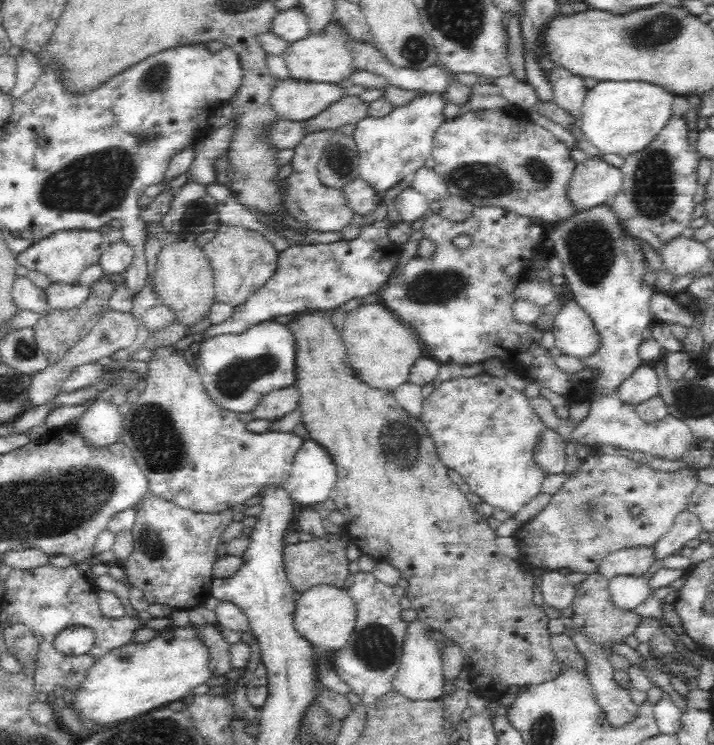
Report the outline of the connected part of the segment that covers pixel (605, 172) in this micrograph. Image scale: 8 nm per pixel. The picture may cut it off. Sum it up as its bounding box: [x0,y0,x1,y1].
[568,158,622,210]

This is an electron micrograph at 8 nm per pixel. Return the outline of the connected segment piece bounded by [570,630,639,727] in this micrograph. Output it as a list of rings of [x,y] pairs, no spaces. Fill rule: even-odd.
[[[581,630],[570,632],[570,637],[574,639],[576,646],[583,654],[585,660],[583,673],[589,680],[595,701],[605,713],[607,721],[614,725],[614,727],[620,727],[630,724],[632,720],[636,720],[636,718],[638,718],[639,705],[630,698],[629,688],[622,687],[622,685],[618,684],[618,681],[614,679],[614,668],[608,660],[608,657],[606,657],[606,654],[602,651],[602,647],[594,644]]]

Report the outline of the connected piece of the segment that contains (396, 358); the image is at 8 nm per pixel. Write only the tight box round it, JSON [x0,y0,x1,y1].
[339,304,422,392]

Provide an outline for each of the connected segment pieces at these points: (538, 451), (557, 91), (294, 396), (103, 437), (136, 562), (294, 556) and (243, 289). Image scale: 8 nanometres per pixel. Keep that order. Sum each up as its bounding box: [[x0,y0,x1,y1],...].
[[533,426,567,474],[550,66,587,121],[251,382,300,420],[78,396,123,447],[119,493,232,609],[284,530,353,594],[201,222,279,308]]

